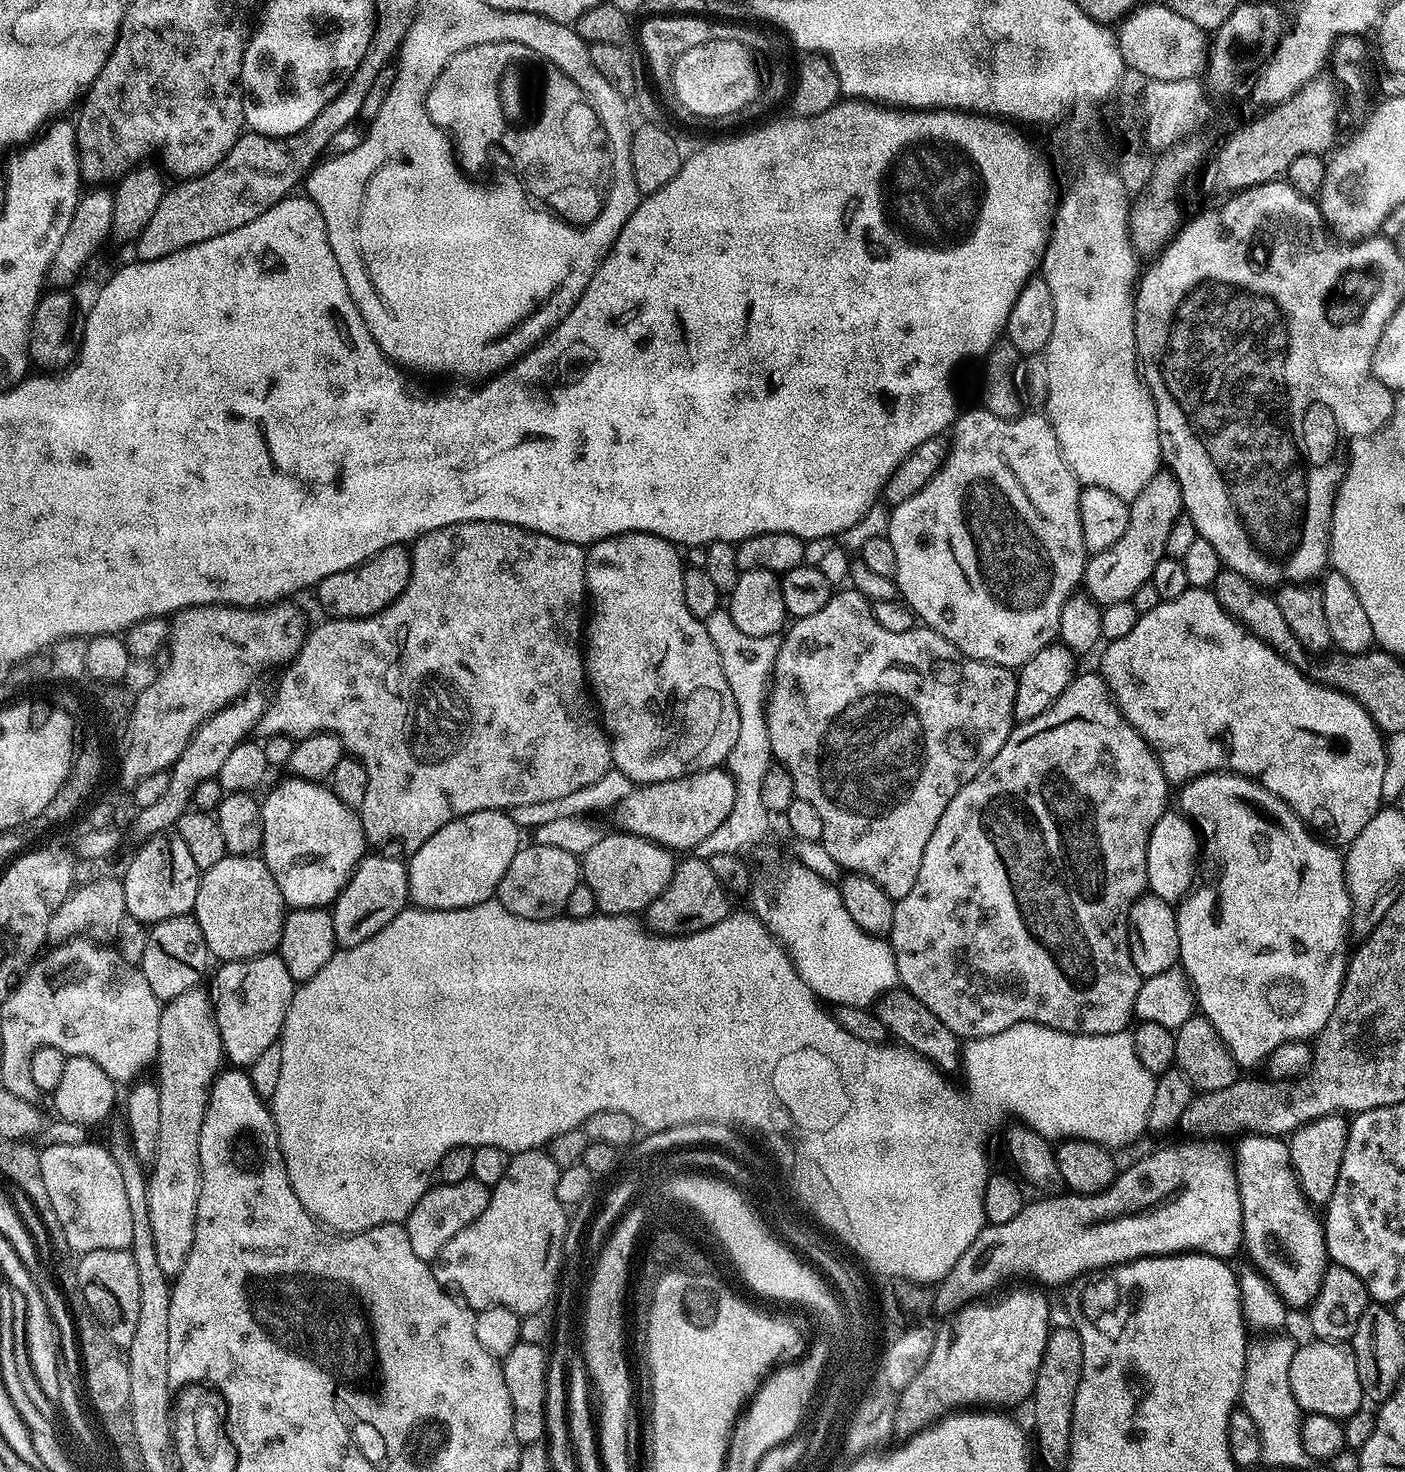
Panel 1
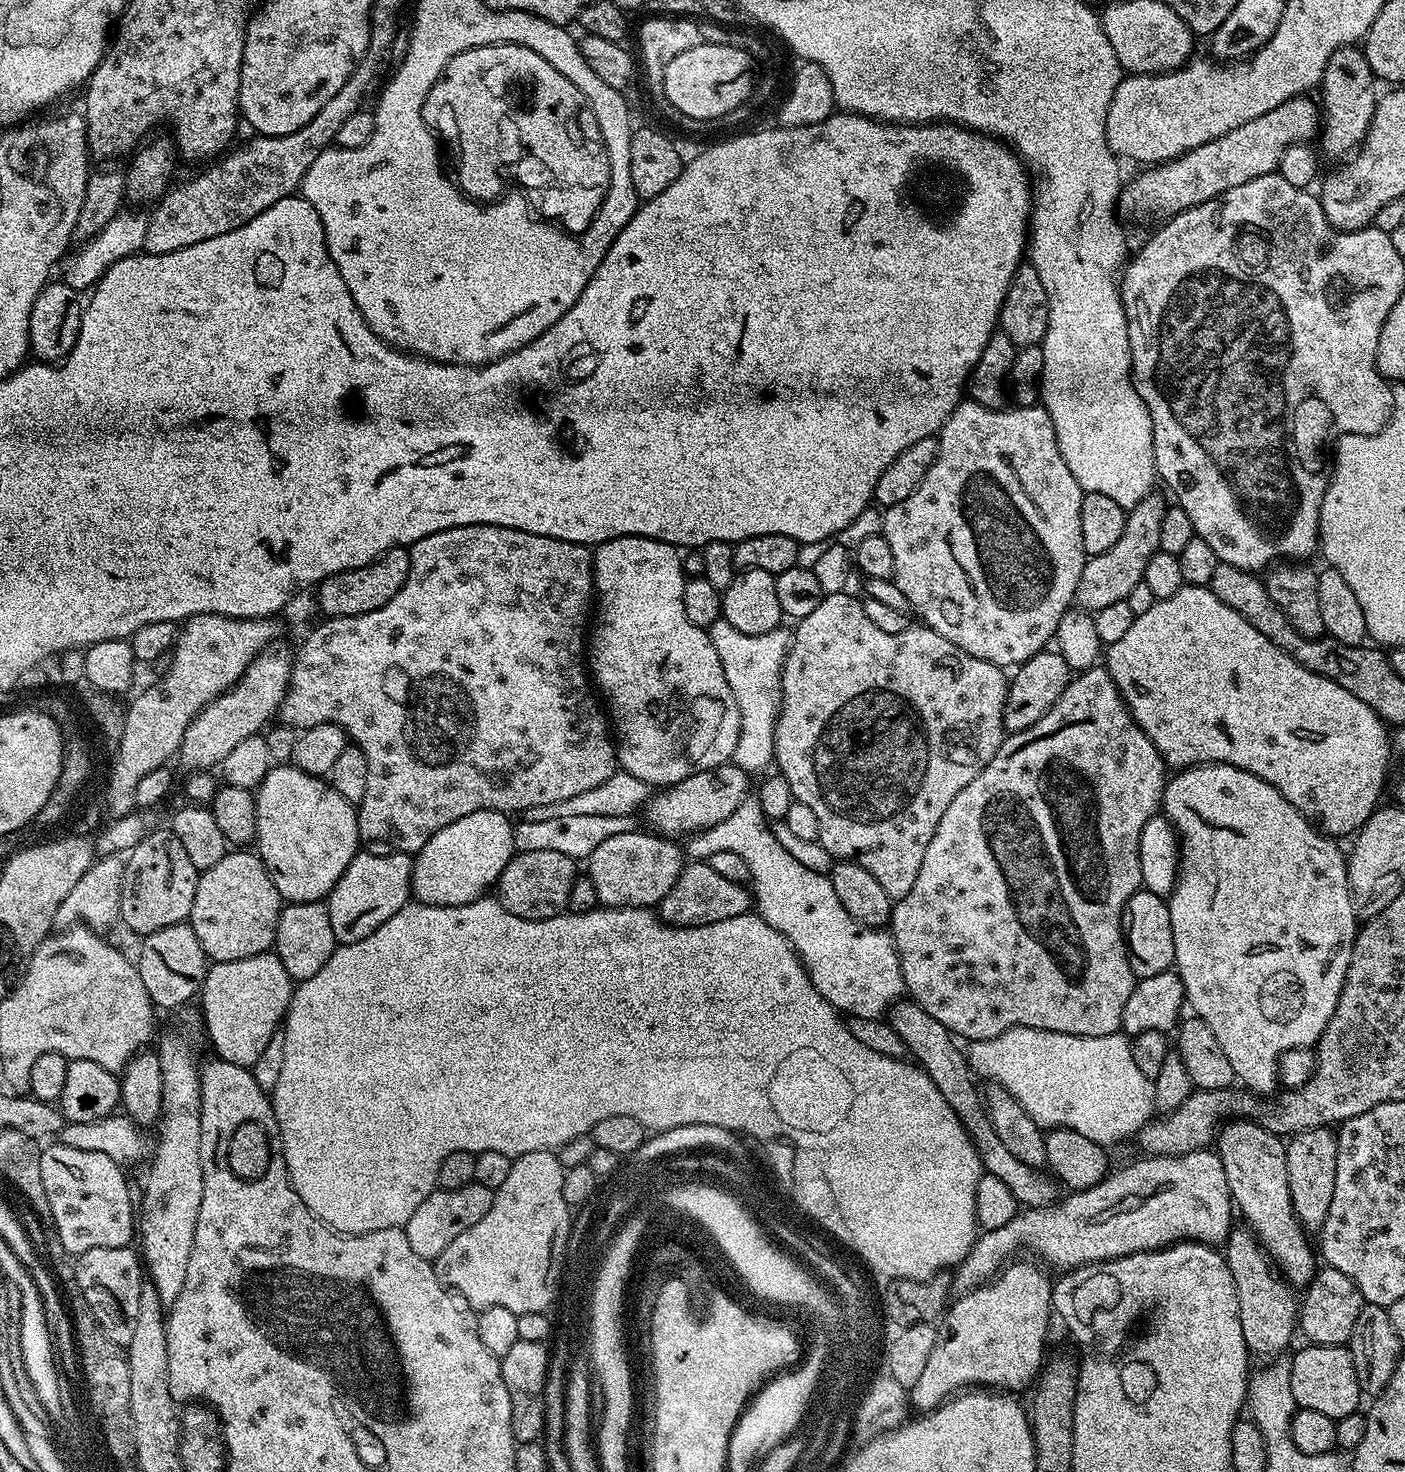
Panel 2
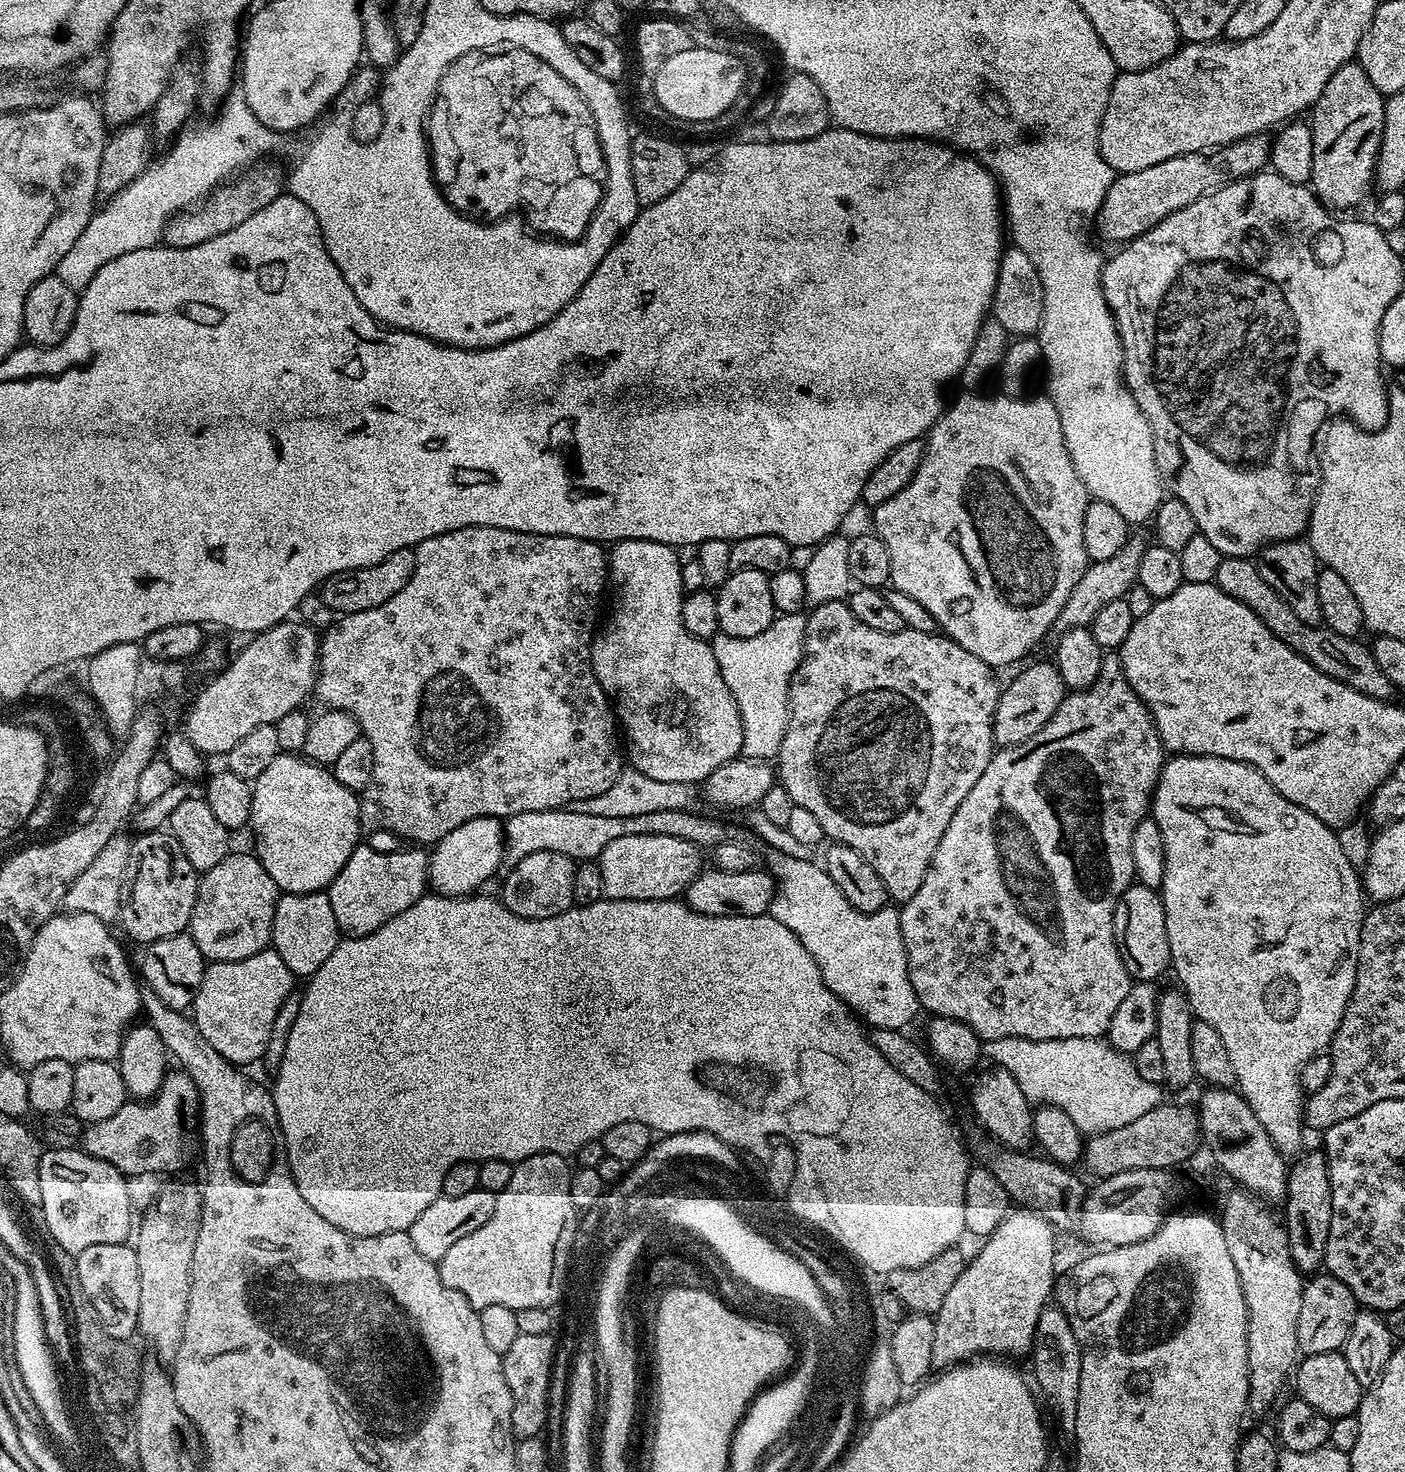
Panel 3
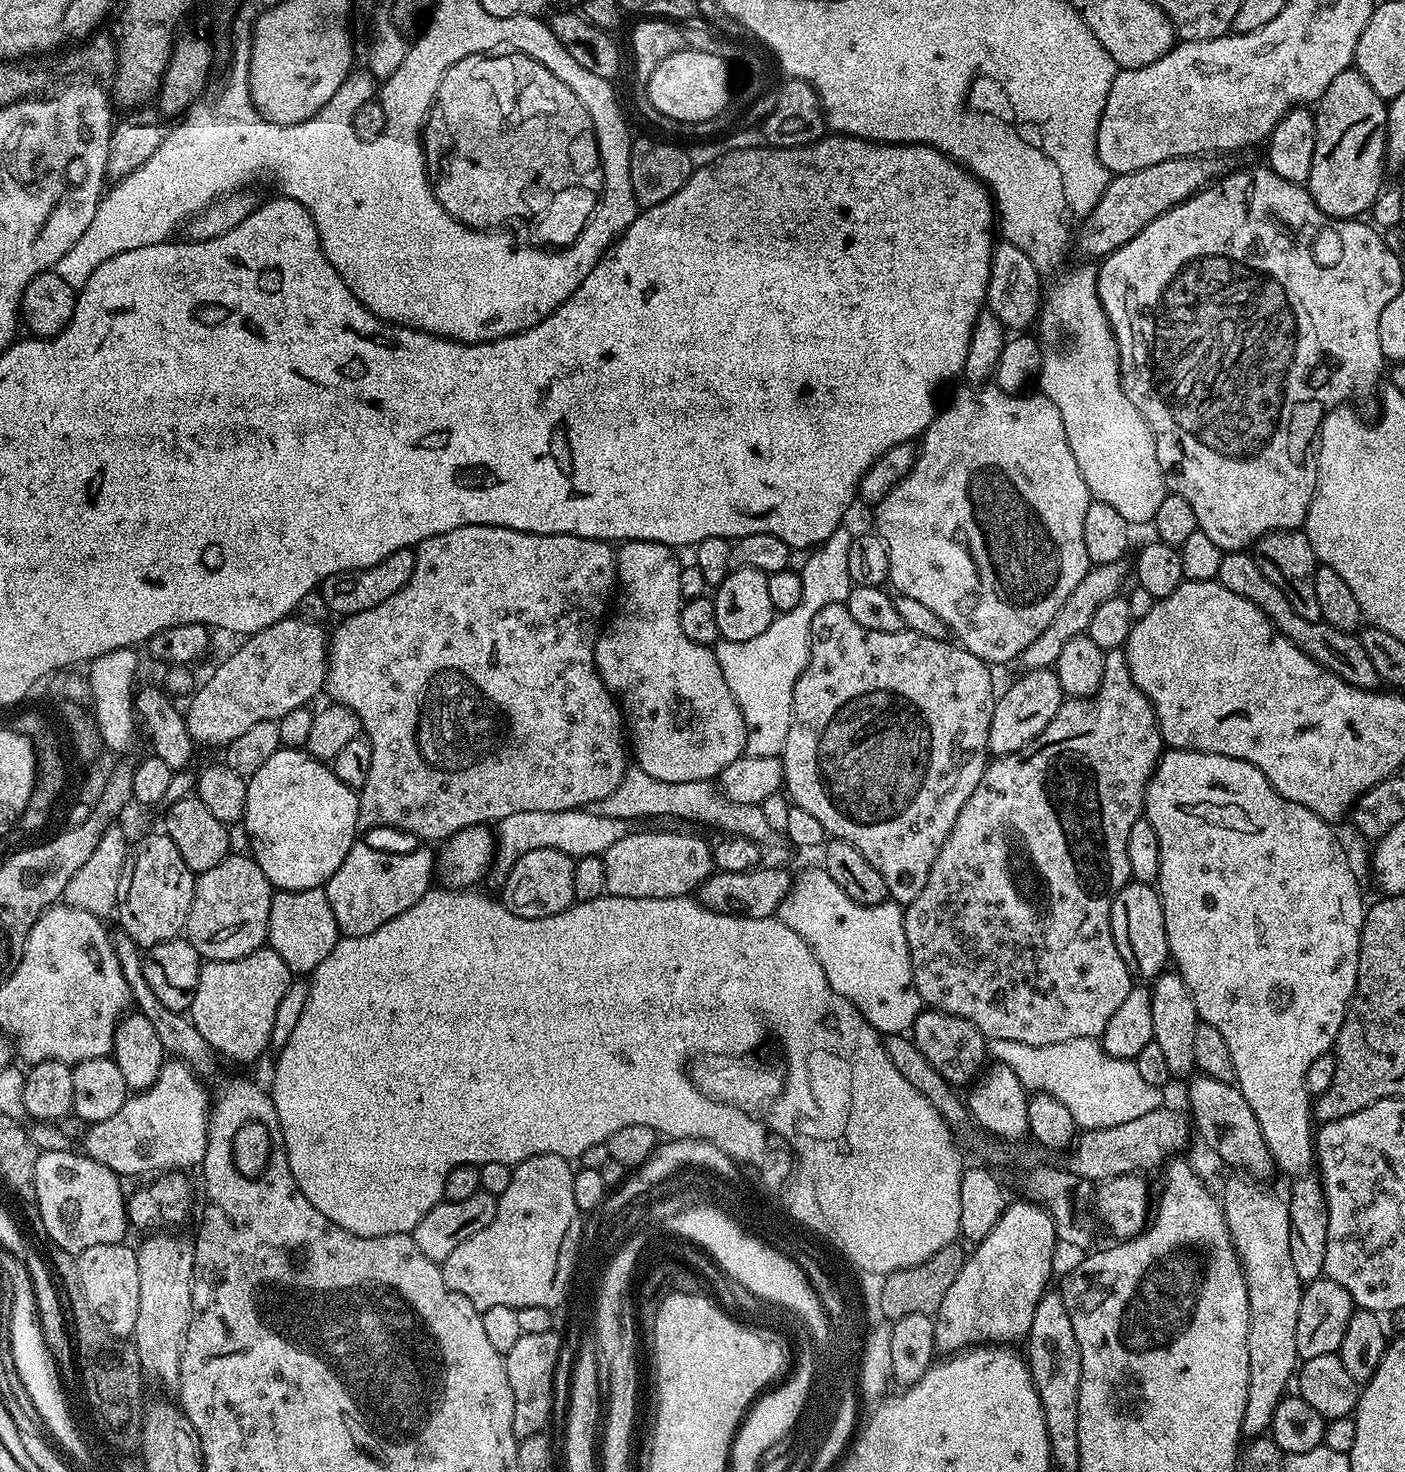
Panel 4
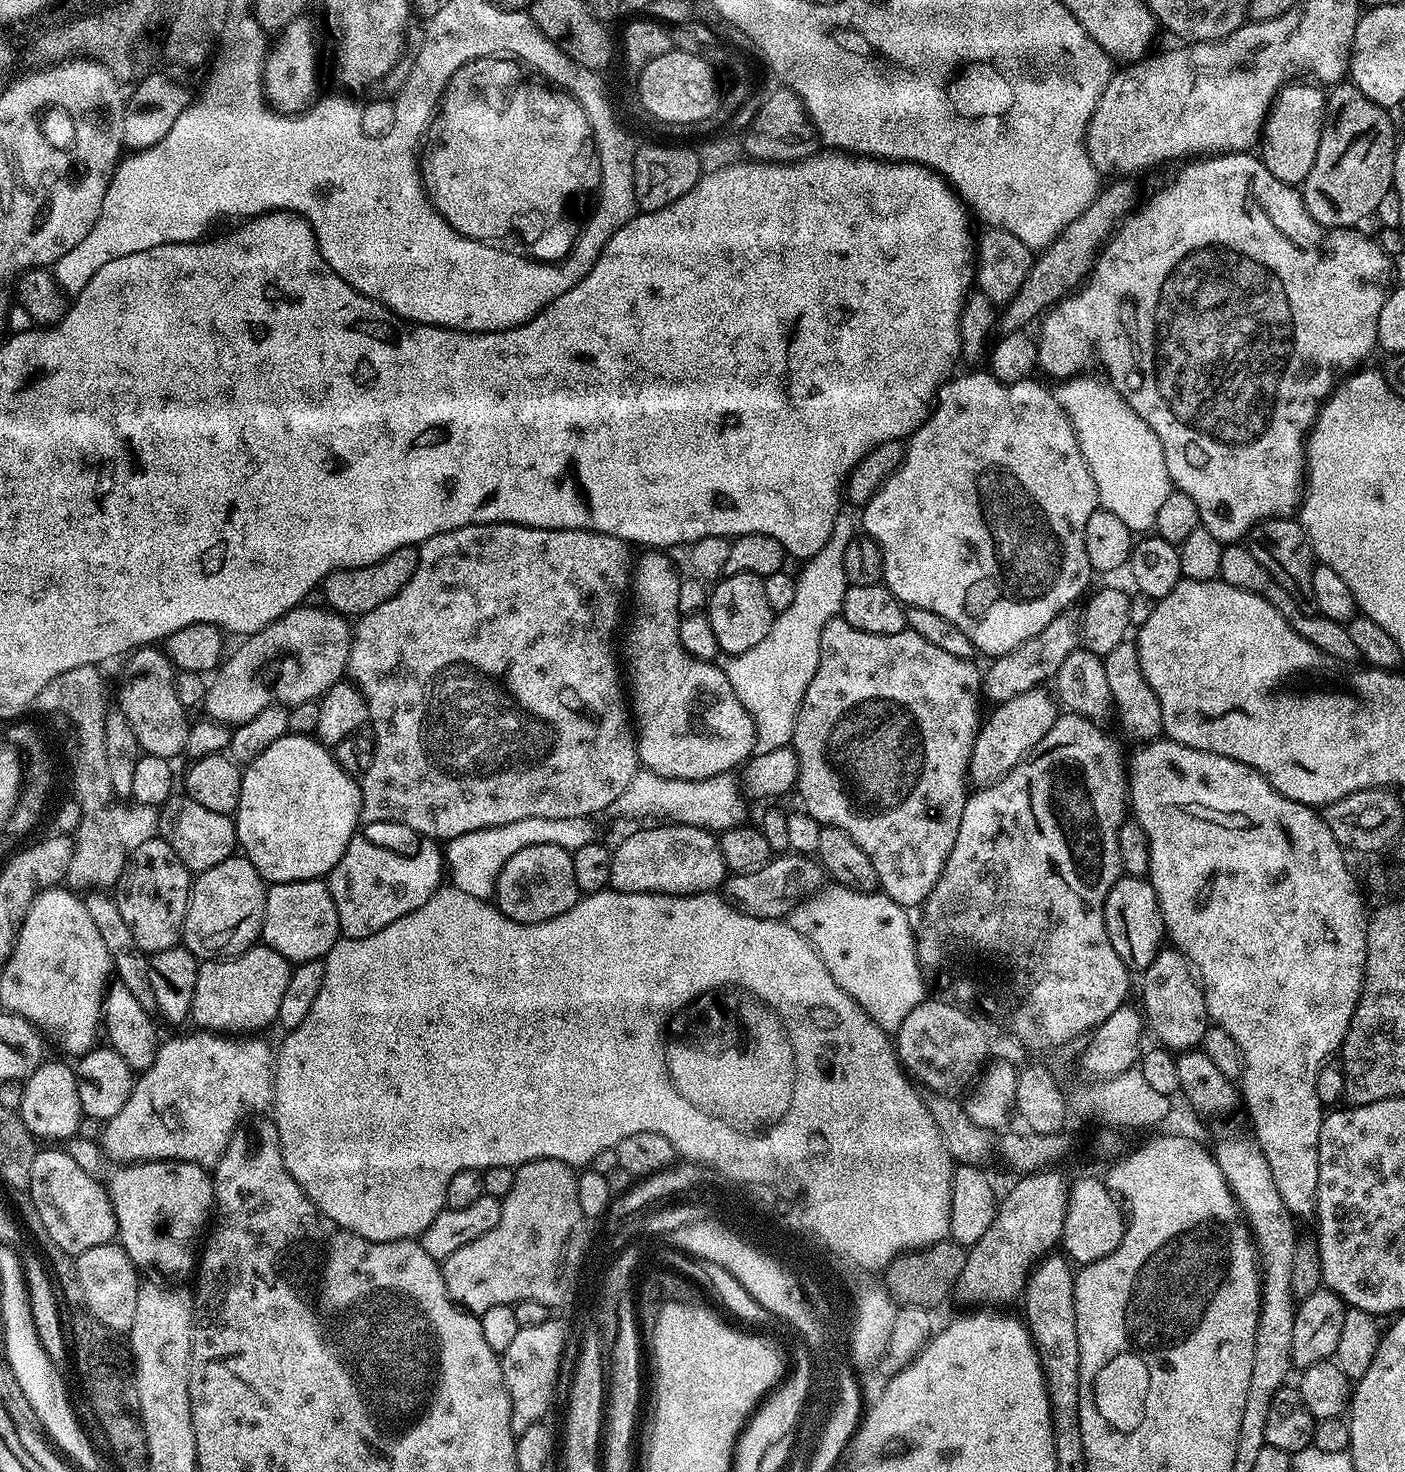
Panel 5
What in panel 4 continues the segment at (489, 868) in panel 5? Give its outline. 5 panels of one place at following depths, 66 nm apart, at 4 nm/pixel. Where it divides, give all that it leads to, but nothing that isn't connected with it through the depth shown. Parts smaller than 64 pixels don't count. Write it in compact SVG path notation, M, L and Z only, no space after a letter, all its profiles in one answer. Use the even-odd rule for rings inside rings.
M588 808L570 811L522 811L510 814L496 824L495 851L490 878L492 876L496 884L503 883L514 862L532 850L557 849L573 858L603 855L610 846L614 846L631 830L629 821L596 815Z

